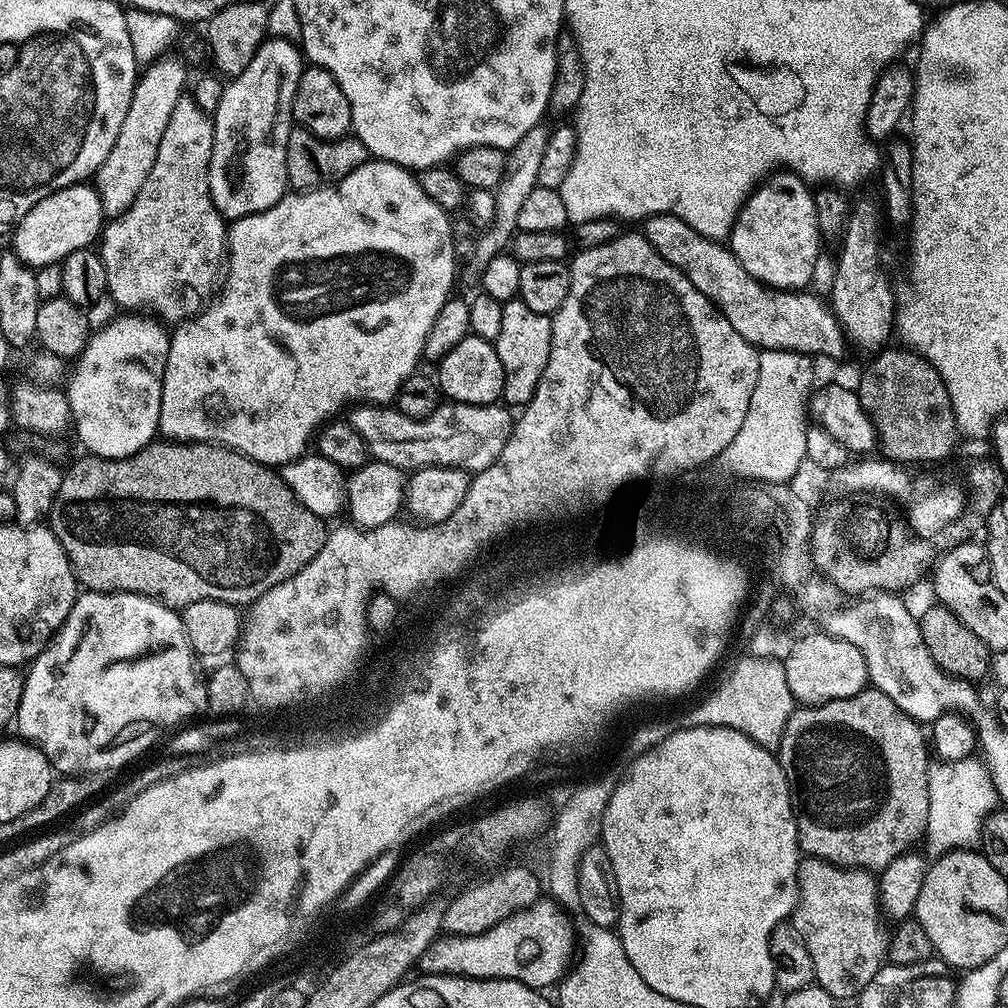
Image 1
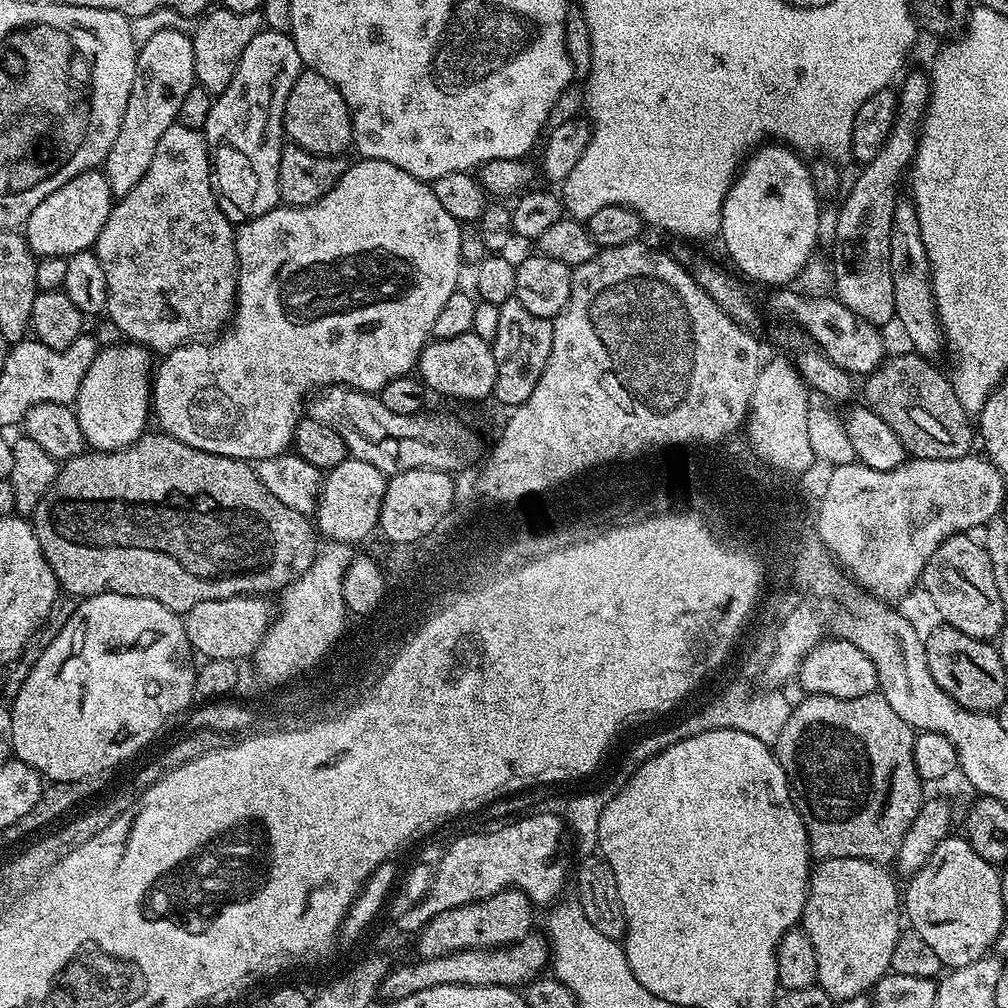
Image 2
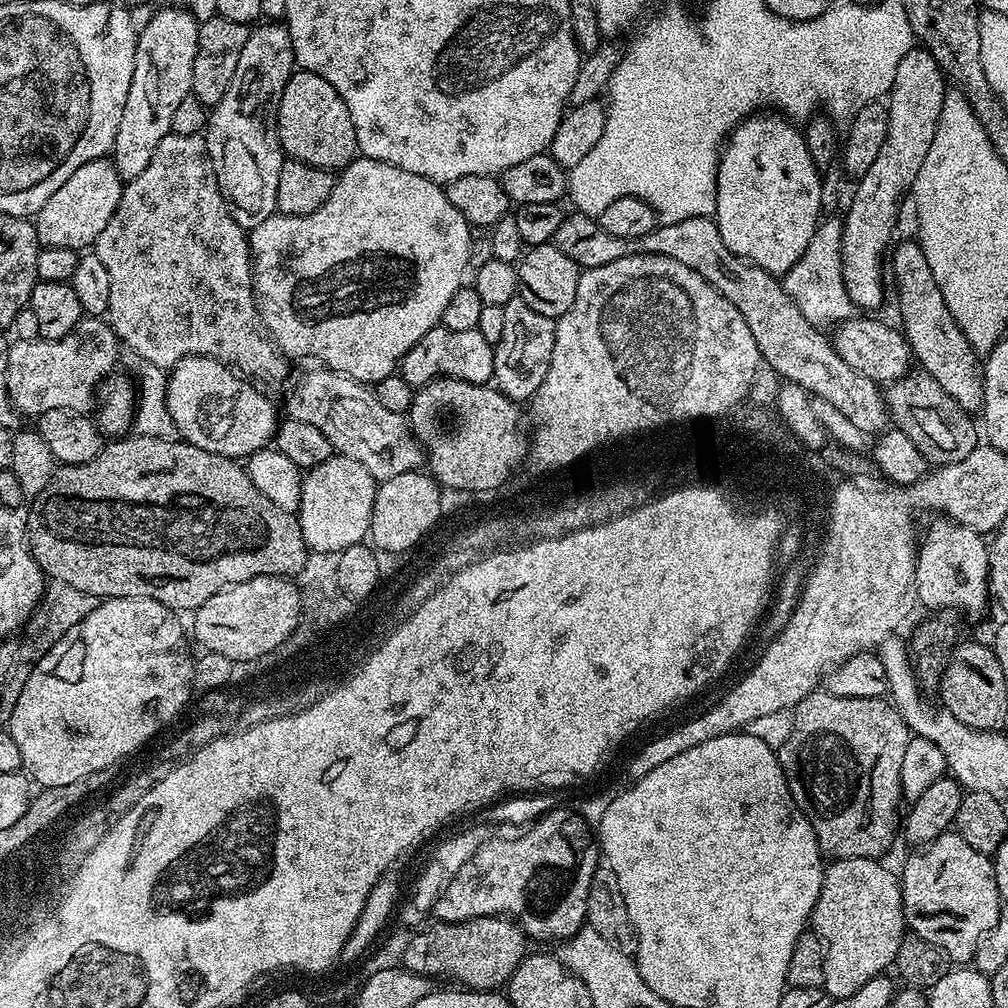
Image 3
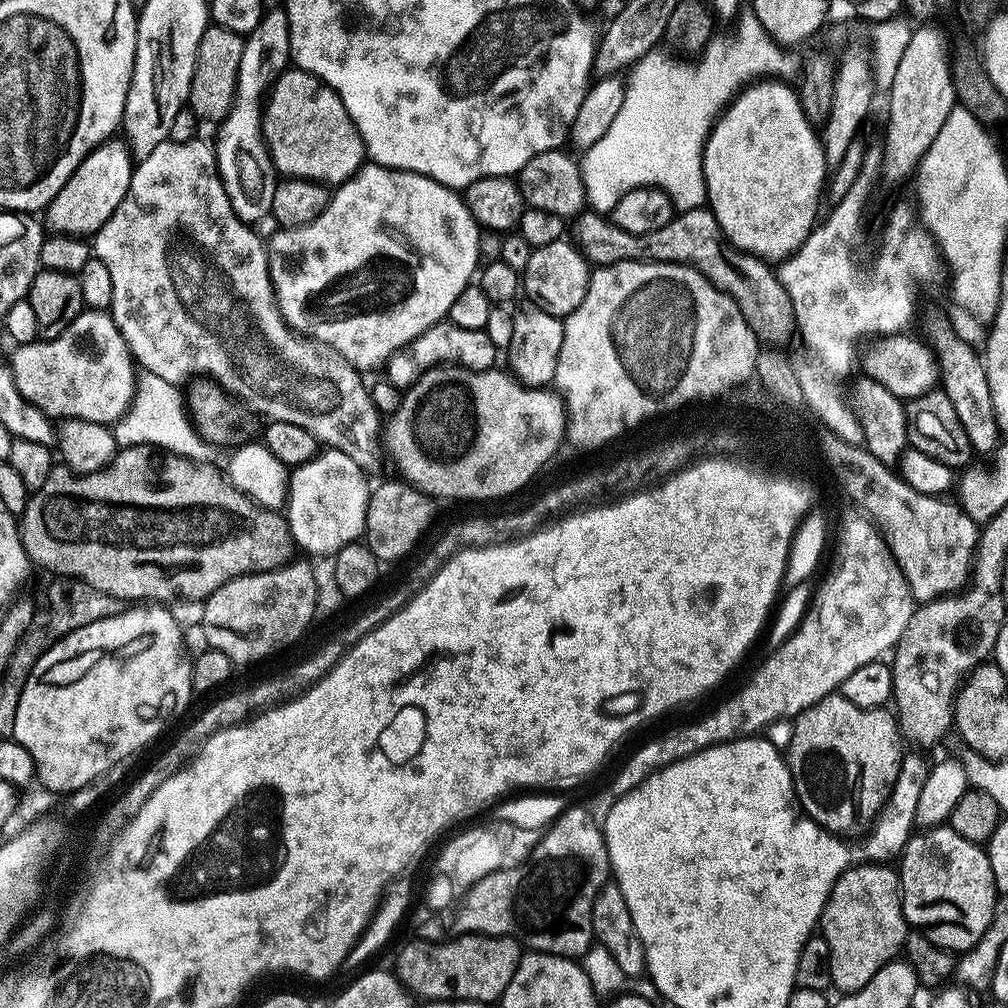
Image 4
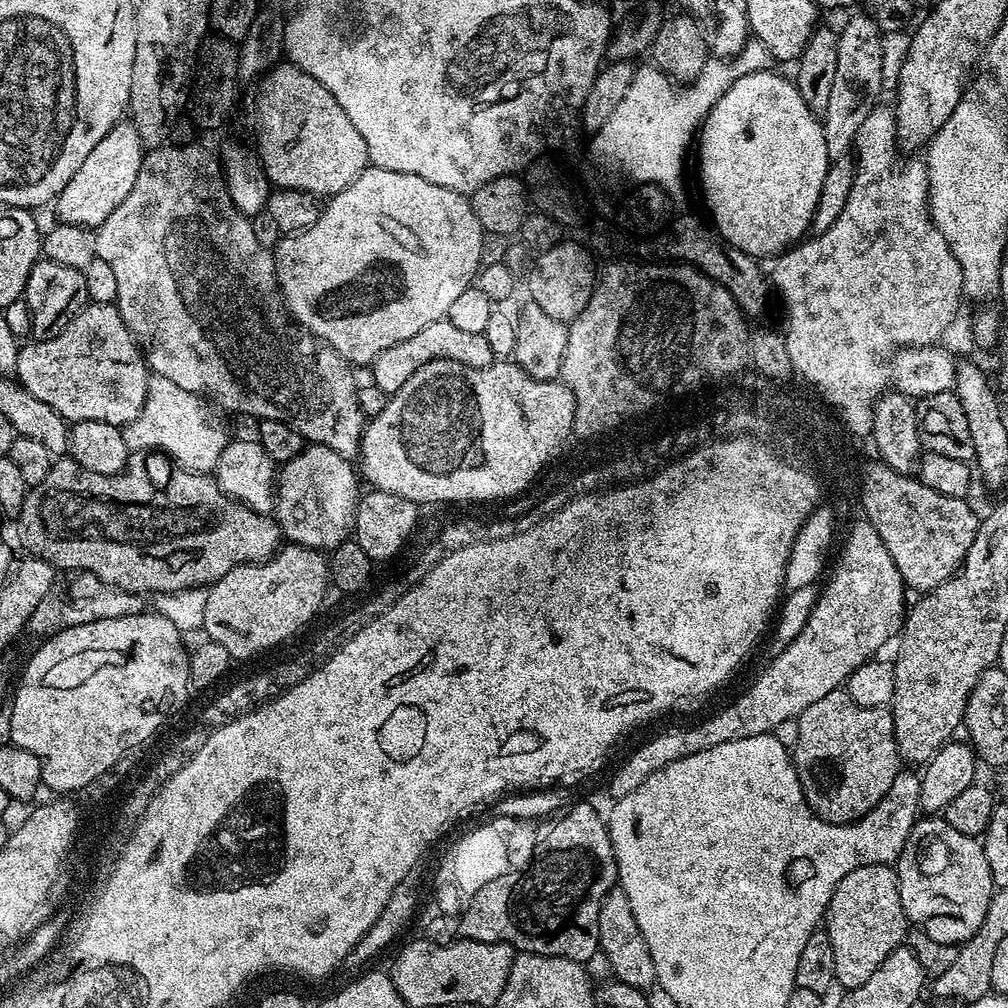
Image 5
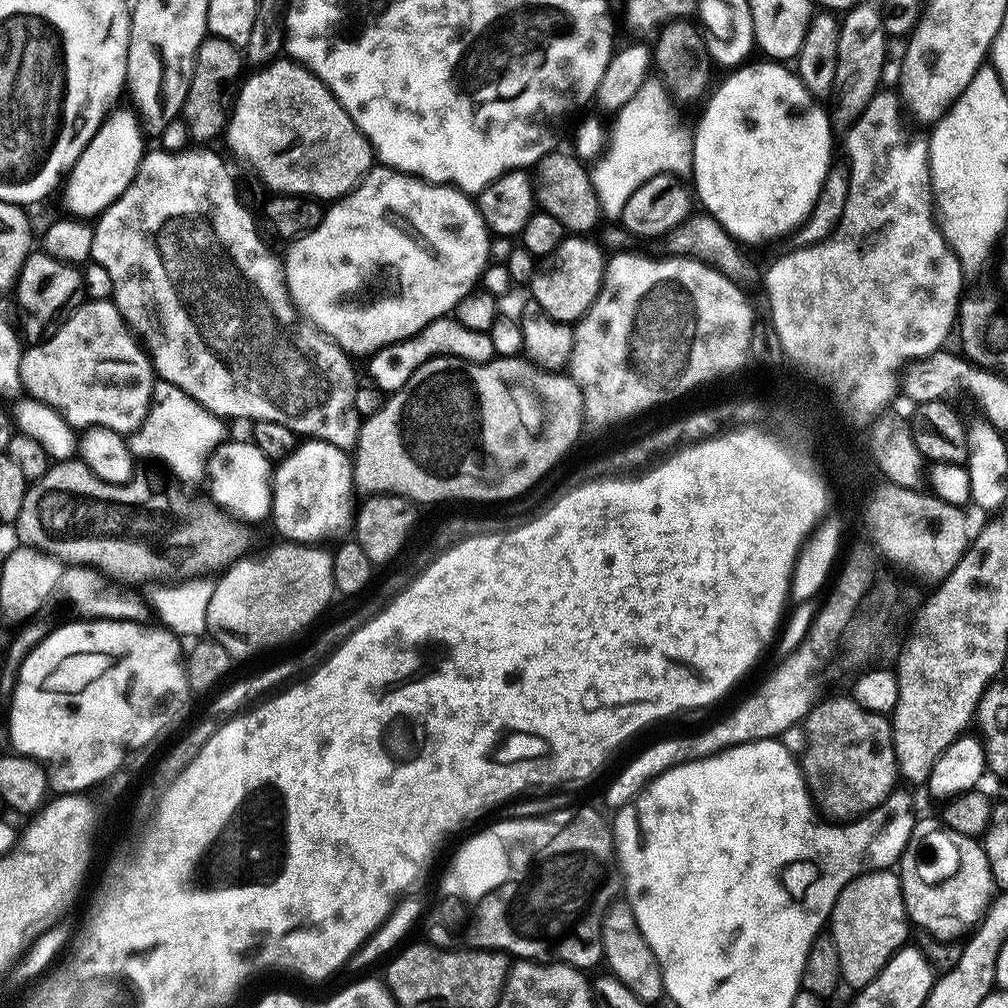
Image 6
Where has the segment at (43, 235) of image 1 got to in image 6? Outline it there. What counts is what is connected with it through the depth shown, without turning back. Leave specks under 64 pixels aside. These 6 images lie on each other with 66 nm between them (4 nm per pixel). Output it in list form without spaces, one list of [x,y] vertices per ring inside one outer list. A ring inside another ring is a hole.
[[[117,107],[109,111],[99,130],[82,150],[78,162],[66,177],[63,185],[64,204],[76,218],[96,218],[125,192],[136,177],[136,171],[146,151],[146,132],[142,121],[131,107]]]

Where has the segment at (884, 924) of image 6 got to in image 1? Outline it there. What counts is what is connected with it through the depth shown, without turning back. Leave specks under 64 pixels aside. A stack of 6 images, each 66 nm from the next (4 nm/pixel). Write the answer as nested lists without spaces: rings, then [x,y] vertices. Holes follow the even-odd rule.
[[[808,856],[800,861],[796,881],[800,887],[800,894],[796,897],[796,911],[792,913],[790,923],[794,926],[794,930],[798,930],[798,934],[802,934],[802,942],[806,942],[806,950],[810,950],[810,958],[814,962],[814,974],[816,975],[815,983],[819,984],[821,988],[825,988],[838,1002],[844,1002],[844,1000],[855,1001],[859,997],[861,990],[870,982],[870,978],[874,978],[874,974],[878,974],[878,970],[884,967],[888,954],[890,936],[887,931],[884,933],[880,929],[882,907],[877,877],[871,871],[862,868],[841,868],[840,865],[832,864],[829,860],[819,860],[817,856]]]

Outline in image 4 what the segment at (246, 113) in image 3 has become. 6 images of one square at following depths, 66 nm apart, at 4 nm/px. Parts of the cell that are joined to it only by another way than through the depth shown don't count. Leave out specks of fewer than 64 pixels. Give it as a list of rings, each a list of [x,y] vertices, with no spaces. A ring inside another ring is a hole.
[[[283,7],[265,11],[258,26],[254,26],[254,30],[248,33],[244,41],[242,62],[238,66],[236,101],[232,104],[228,117],[219,121],[220,133],[214,139],[216,170],[220,173],[220,181],[224,183],[224,189],[230,198],[230,206],[240,220],[253,226],[259,225],[259,220],[269,219],[278,183],[278,173],[272,164],[268,143],[264,141],[262,101],[280,73],[289,67],[291,54],[287,12]]]

